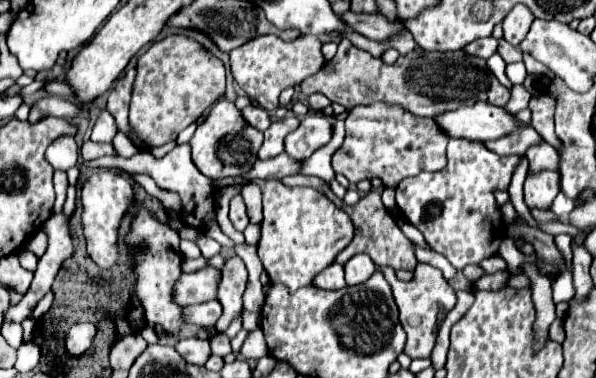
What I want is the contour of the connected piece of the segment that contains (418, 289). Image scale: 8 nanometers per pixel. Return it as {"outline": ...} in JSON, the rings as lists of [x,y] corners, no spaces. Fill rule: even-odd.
{"outline":[[[418,263],[418,267],[414,269],[414,279],[412,281],[398,281],[394,275],[394,269],[384,267],[382,269],[386,281],[392,287],[398,311],[400,311],[400,325],[404,327],[408,339],[406,339],[406,347],[404,353],[412,359],[418,357],[430,357],[432,347],[436,343],[436,335],[438,335],[438,327],[440,321],[446,317],[446,313],[454,307],[456,297],[454,297],[454,289],[444,281],[442,273],[430,265]]]}

